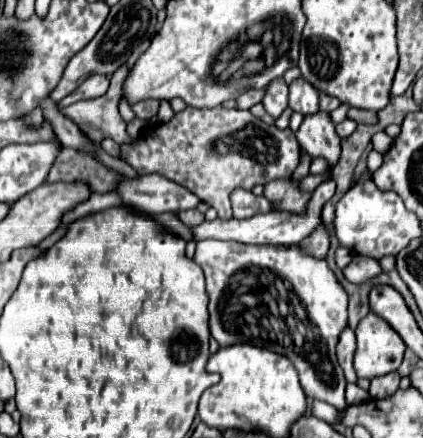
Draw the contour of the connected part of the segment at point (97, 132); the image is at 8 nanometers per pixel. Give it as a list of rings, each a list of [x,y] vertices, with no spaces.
[[[118,69],[110,79],[110,89],[98,99],[78,101],[62,113],[70,117],[76,125],[88,133],[90,139],[100,143],[102,139],[114,139],[116,143],[134,143],[134,137],[126,133],[126,121],[118,113],[118,101],[122,97],[122,85],[128,75],[128,69]]]

